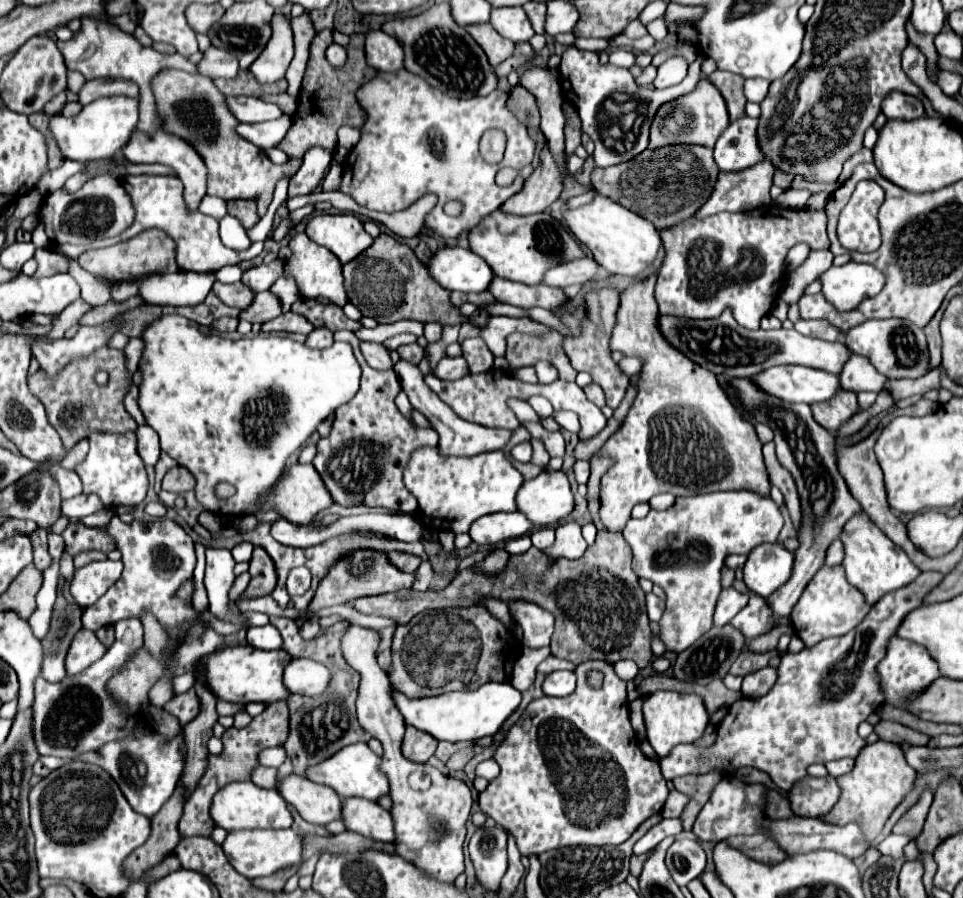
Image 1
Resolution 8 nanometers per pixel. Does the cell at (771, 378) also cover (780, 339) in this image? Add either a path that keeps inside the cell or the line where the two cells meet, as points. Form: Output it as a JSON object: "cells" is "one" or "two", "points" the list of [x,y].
{"cells":"two","points":[[751,379],[759,372],[778,365],[808,366],[809,368],[816,368],[817,370],[840,375]]}

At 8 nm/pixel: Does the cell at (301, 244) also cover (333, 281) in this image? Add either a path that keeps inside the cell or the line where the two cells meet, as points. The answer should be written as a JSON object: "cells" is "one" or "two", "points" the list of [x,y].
{"cells":"one","points":[[316,263]]}

